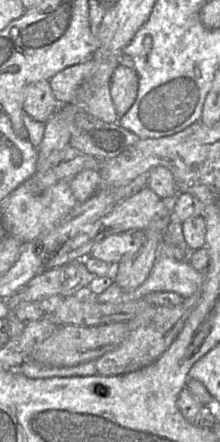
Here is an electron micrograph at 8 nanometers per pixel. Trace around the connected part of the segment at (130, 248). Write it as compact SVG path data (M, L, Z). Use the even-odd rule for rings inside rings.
M129 230L112 234L96 244L89 256L108 264L118 264L124 256L136 253L144 242L143 231Z

